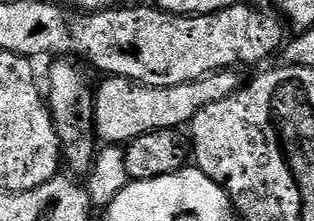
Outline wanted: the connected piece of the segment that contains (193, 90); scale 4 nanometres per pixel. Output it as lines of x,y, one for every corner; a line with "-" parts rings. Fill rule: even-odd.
236,69
215,71
196,81
169,87
151,87
129,79
105,78
104,84
94,91
92,122
95,138
104,145
126,145
134,137
142,137
142,133
187,128
196,114
206,109
206,105
224,101
240,90
242,78
239,74
241,72

